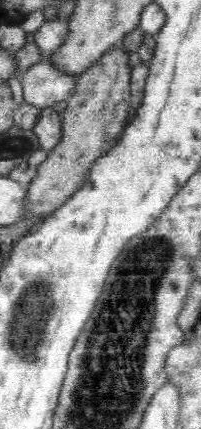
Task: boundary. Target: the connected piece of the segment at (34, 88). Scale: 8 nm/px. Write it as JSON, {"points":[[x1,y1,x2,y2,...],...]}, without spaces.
{"points":[[42,60,30,66,20,78,25,102,43,110,53,108,55,102,66,101,79,75,64,74,54,68,49,60]]}

